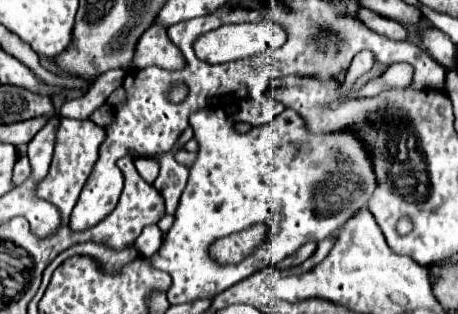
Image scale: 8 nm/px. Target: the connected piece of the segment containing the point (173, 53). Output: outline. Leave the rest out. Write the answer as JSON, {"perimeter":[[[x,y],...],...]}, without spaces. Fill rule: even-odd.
{"perimeter":[[[153,25],[139,39],[133,63],[137,69],[155,65],[167,67],[167,71],[175,71],[183,67],[183,55],[179,55],[179,49],[171,43],[171,39],[167,39],[167,27]]]}

